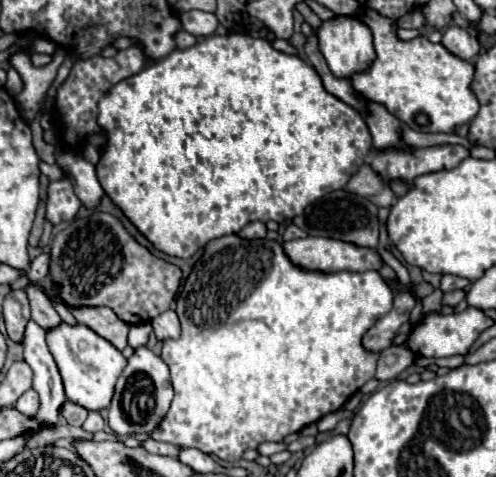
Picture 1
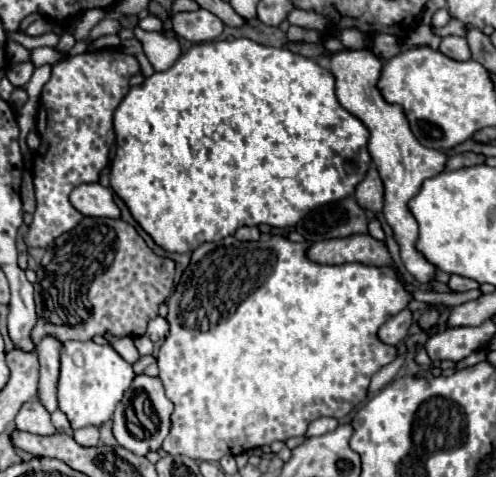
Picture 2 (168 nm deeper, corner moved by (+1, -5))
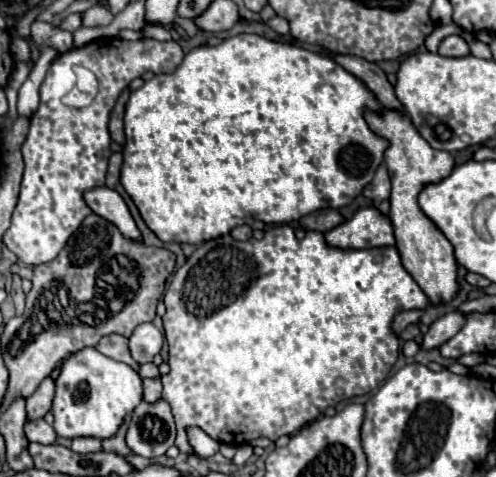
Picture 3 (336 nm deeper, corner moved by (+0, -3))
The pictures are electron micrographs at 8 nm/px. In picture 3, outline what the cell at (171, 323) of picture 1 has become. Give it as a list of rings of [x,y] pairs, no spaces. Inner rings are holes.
[[[142,323],[134,329],[130,337],[130,353],[136,363],[152,361],[156,353],[160,353],[164,343],[164,335],[154,323]]]

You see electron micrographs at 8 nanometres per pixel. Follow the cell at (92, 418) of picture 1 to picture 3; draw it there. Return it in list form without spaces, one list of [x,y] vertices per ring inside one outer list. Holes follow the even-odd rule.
[[[76,437],[72,441],[70,449],[76,451],[76,453],[92,453],[92,451],[102,449],[102,441],[100,439],[88,439],[88,437]]]

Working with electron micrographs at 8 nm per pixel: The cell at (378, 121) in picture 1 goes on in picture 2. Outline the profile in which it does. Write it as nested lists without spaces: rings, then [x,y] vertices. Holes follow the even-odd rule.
[[[369,49],[333,53],[333,57],[331,57],[331,73],[335,75],[335,81],[337,81],[335,91],[337,91],[339,103],[349,113],[353,113],[357,119],[361,119],[363,125],[371,133],[369,153],[373,157],[373,163],[379,169],[379,175],[383,177],[383,185],[385,185],[383,215],[385,215],[385,221],[389,223],[389,227],[393,229],[393,237],[399,245],[401,261],[403,261],[405,269],[411,273],[411,277],[417,283],[425,285],[425,283],[431,283],[435,279],[437,269],[415,247],[417,237],[419,237],[417,235],[417,221],[411,215],[407,203],[409,203],[409,199],[413,199],[419,193],[421,183],[425,179],[435,177],[445,169],[447,153],[423,147],[415,139],[415,135],[411,133],[411,127],[409,127],[409,121],[405,117],[403,107],[391,105],[383,99],[383,95],[377,87],[377,81],[381,77],[381,69],[383,69],[383,63]]]

